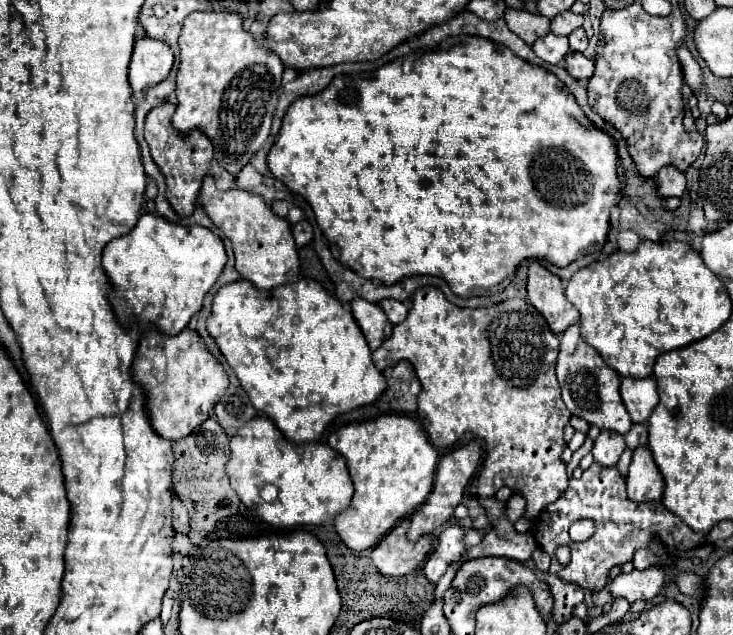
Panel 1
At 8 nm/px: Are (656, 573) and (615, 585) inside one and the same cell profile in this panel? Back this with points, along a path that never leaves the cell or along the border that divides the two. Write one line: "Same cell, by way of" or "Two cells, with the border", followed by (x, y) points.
Same cell, by way of (635, 586)

